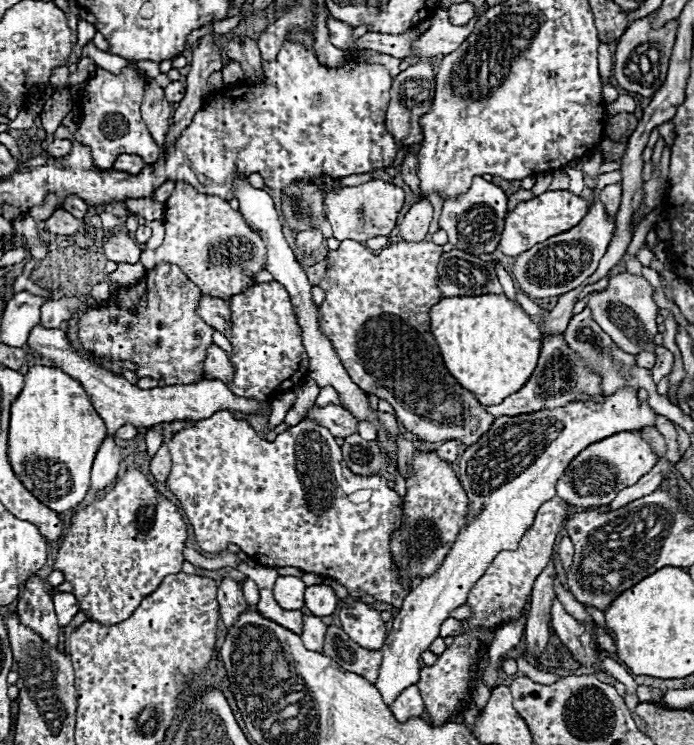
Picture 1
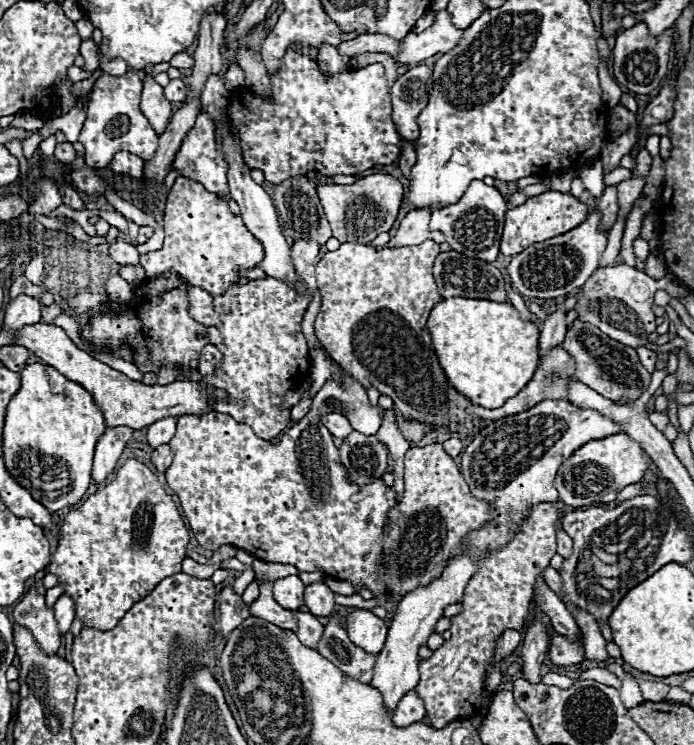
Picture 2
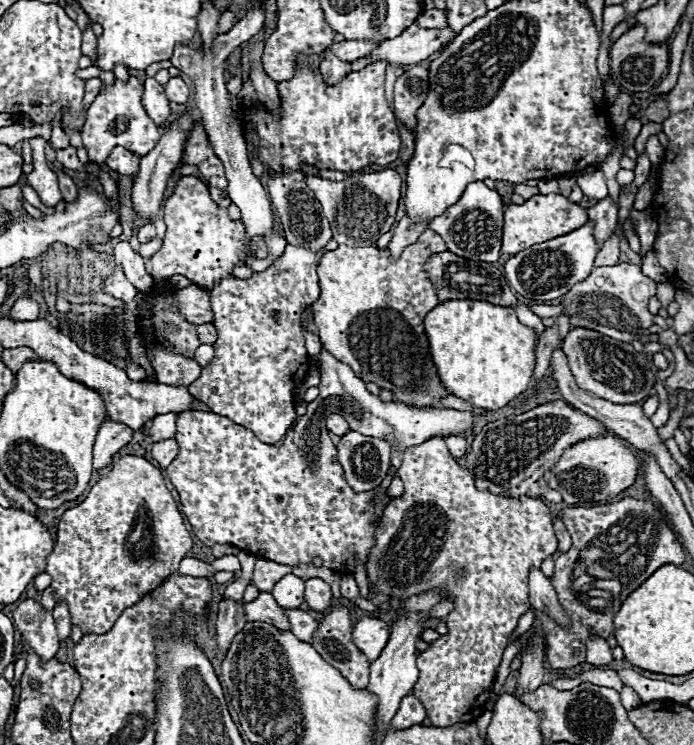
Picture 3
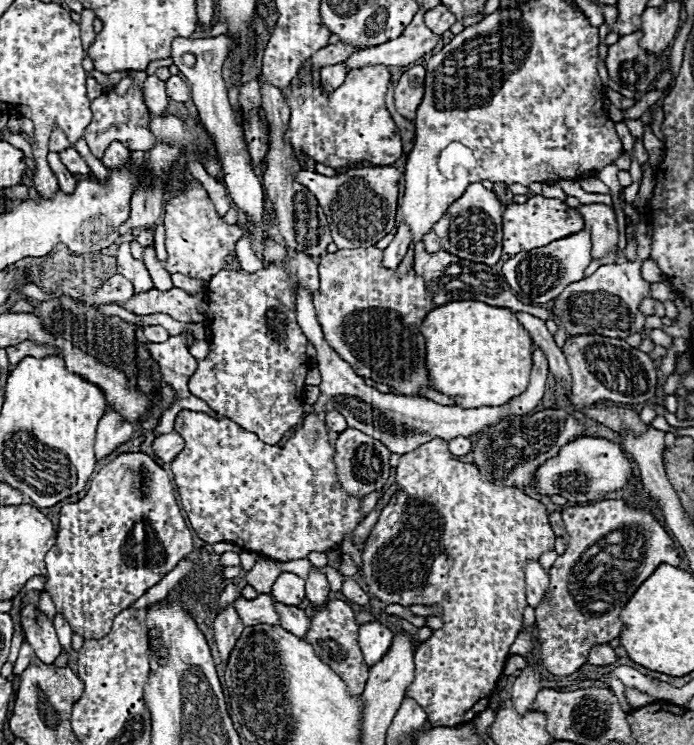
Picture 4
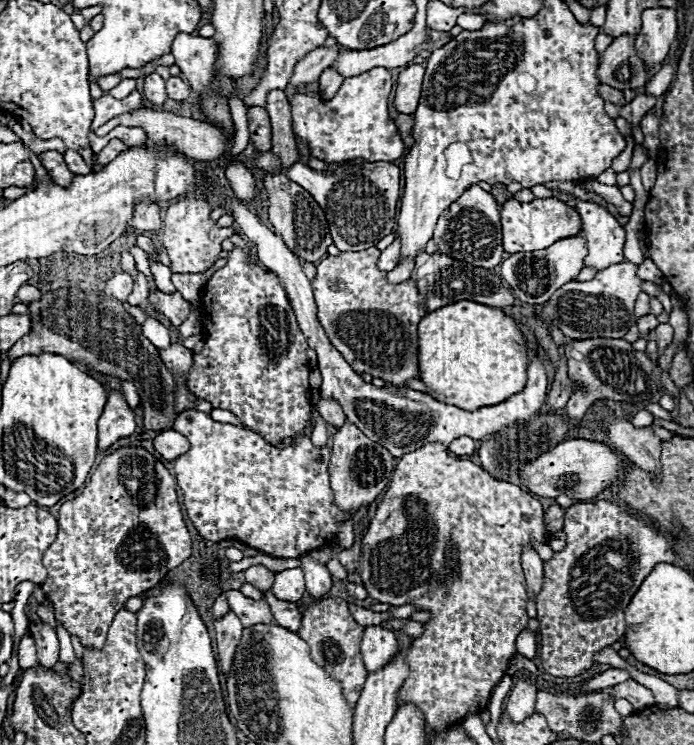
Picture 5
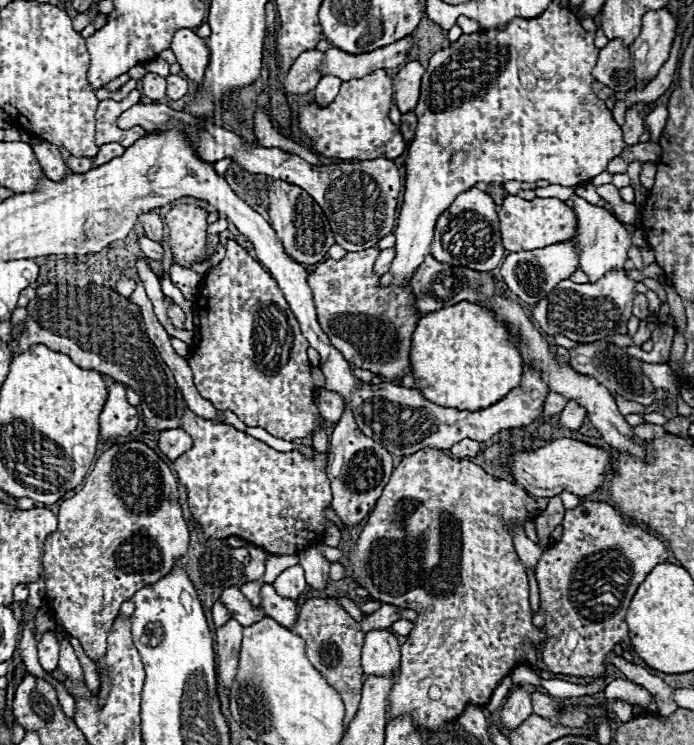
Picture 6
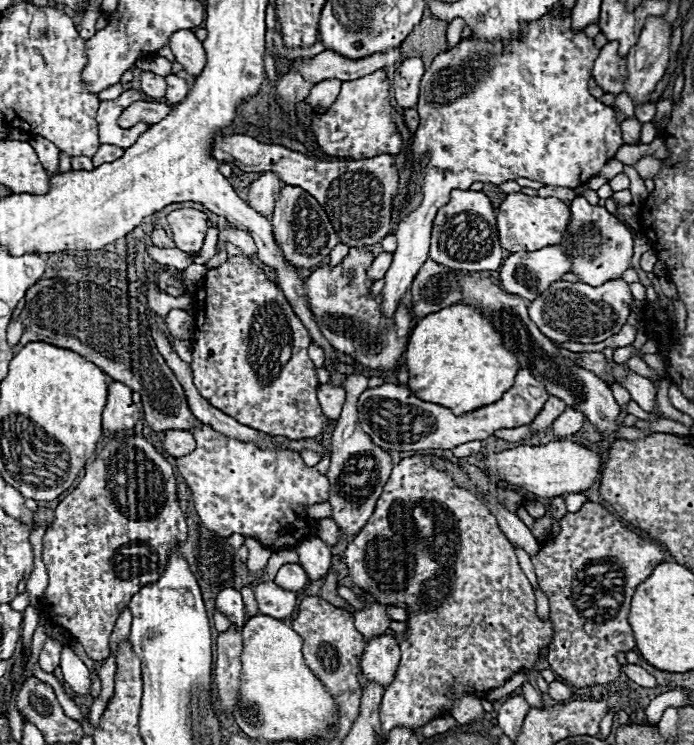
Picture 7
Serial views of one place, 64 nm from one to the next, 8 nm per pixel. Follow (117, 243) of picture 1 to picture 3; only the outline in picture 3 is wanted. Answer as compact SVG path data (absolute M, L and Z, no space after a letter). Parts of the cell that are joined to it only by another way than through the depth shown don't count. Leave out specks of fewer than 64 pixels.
M118 242L114 246L114 260L116 264L122 266L126 278L138 289L140 292L148 292L154 286L154 280L146 274L144 270L144 262L142 256L136 254L128 242Z

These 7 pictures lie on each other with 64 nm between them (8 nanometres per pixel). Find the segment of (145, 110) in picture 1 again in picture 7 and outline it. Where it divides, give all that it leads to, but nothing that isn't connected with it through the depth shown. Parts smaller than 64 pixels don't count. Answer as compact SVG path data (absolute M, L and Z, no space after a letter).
M142 72L140 76L142 82L142 92L150 98L164 98L166 94L166 82L162 76L156 76L152 72Z

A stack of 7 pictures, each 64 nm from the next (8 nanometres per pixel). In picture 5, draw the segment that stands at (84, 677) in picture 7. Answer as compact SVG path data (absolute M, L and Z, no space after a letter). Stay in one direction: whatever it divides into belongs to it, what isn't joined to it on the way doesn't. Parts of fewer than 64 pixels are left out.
M58 622L56 626L56 634L60 638L60 662L66 662L66 664L72 664L74 660L74 650L72 650L72 644L70 644L70 634L68 630Z

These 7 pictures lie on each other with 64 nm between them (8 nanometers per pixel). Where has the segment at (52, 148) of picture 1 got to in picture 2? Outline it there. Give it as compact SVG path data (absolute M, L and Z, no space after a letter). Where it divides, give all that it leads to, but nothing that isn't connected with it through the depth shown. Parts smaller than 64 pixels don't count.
M70 142L56 144L56 150L54 150L54 158L56 158L56 160L70 164L70 162L74 160L74 154L76 154L76 150L72 148L72 144L70 144Z

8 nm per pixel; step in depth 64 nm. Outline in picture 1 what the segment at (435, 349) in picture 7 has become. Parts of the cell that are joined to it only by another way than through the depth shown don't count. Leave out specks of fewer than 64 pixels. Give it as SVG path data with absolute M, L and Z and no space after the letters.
M504 294L442 298L430 310L430 326L450 374L458 380L458 384L474 392L484 406L494 406L504 398L512 396L514 392L518 392L536 368L536 360L540 356L540 342L542 342L540 326L524 312L520 304L506 298Z

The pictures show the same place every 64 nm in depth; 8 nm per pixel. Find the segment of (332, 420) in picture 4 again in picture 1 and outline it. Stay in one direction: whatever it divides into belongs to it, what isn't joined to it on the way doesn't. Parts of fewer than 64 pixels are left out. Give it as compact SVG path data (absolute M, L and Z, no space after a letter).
M312 404L308 408L306 418L310 418L316 424L328 428L332 432L332 436L336 436L336 438L346 438L346 436L358 434L354 416L348 410L344 410L344 408L336 406L336 404L328 404L324 408L318 408L316 404Z

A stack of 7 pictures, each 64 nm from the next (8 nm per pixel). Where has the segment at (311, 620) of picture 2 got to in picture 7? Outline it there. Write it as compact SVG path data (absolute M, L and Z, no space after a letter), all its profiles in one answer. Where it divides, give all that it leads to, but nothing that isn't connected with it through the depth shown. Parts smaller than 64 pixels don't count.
M274 582L258 584L256 600L258 600L260 614L272 616L276 620L290 620L294 608L296 608L296 594L282 590Z

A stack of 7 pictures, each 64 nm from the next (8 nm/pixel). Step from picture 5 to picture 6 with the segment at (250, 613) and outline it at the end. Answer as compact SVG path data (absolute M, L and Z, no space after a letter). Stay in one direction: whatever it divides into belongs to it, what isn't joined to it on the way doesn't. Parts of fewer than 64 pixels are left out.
M238 588L224 590L220 600L226 604L230 616L236 618L242 626L250 626L250 624L254 624L254 622L258 622L258 620L262 620L266 616L262 606L254 608Z

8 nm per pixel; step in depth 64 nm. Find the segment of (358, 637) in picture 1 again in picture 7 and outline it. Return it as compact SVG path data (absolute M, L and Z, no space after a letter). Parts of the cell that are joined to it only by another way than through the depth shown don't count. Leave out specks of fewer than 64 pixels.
M372 636L362 654L362 672L368 680L388 686L400 664L400 648L394 636Z

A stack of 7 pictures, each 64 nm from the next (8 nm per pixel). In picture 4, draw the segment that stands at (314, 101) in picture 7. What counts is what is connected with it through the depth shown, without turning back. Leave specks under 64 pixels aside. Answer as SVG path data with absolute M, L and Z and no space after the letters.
M330 64L330 66L322 66L322 68L320 68L320 82L322 82L324 90L330 92L330 90L338 88L338 86L344 82L346 74L348 74L346 64Z

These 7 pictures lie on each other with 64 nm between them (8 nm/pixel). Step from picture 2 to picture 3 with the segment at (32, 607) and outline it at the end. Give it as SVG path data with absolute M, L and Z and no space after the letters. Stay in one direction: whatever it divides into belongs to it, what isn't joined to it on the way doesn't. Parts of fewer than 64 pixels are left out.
M32 598L20 602L20 606L14 610L14 624L42 660L56 656L60 638L54 626L52 612L46 610L40 602Z

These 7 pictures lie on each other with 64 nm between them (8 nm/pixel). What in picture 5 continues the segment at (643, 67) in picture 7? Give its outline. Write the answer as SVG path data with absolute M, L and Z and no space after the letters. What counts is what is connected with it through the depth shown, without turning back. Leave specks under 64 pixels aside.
M646 8L642 12L642 30L636 36L636 51L648 66L660 64L670 44L676 40L678 20L674 8Z

